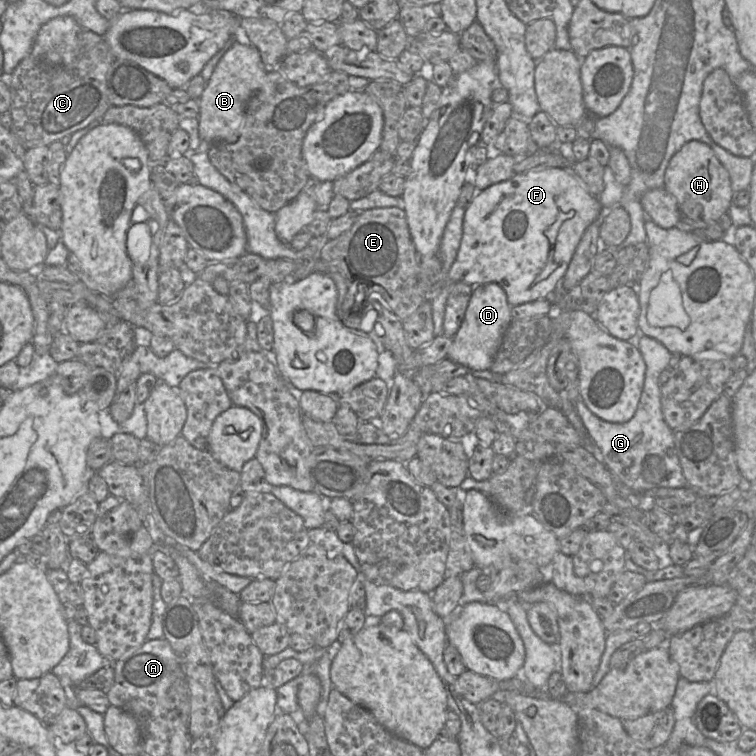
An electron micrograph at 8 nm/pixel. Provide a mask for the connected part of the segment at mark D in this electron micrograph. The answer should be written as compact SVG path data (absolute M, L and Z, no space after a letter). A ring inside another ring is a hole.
M487 283L473 287L464 319L452 339L447 358L470 370L489 370L512 320L511 306L499 284Z

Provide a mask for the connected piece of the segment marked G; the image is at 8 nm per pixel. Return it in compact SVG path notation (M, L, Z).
M641 334L638 349L646 364L644 387L634 416L624 423L600 419L586 405L576 406L589 435L600 450L600 459L626 486L636 493L654 488L688 487L674 442L674 430L665 422L661 408L659 375L669 364L671 353L657 340Z

